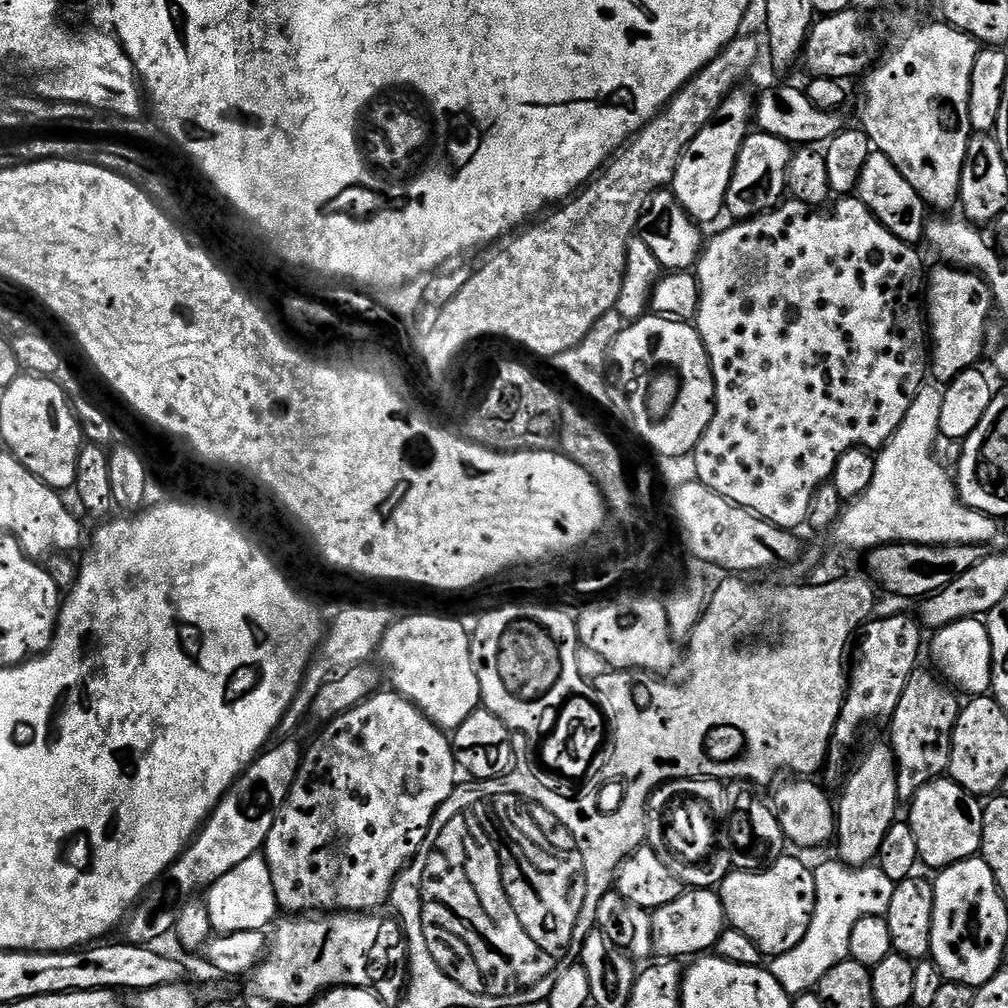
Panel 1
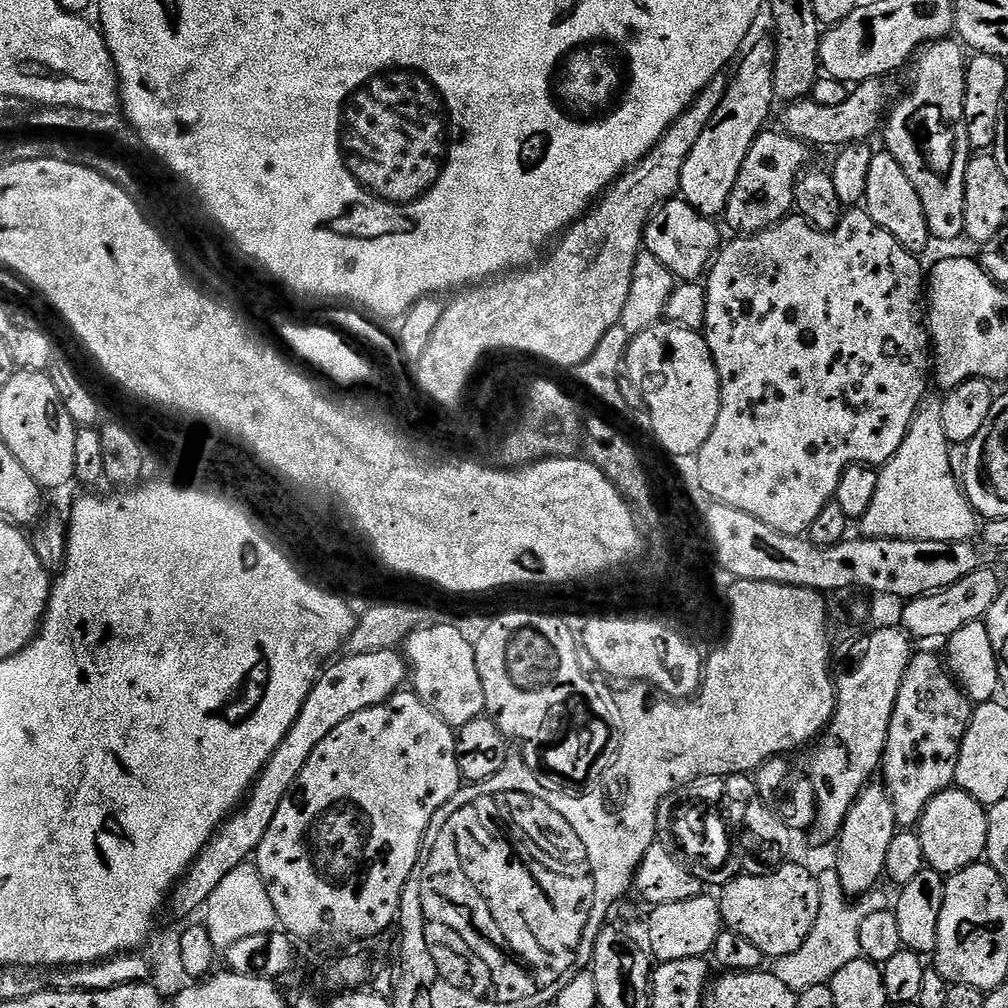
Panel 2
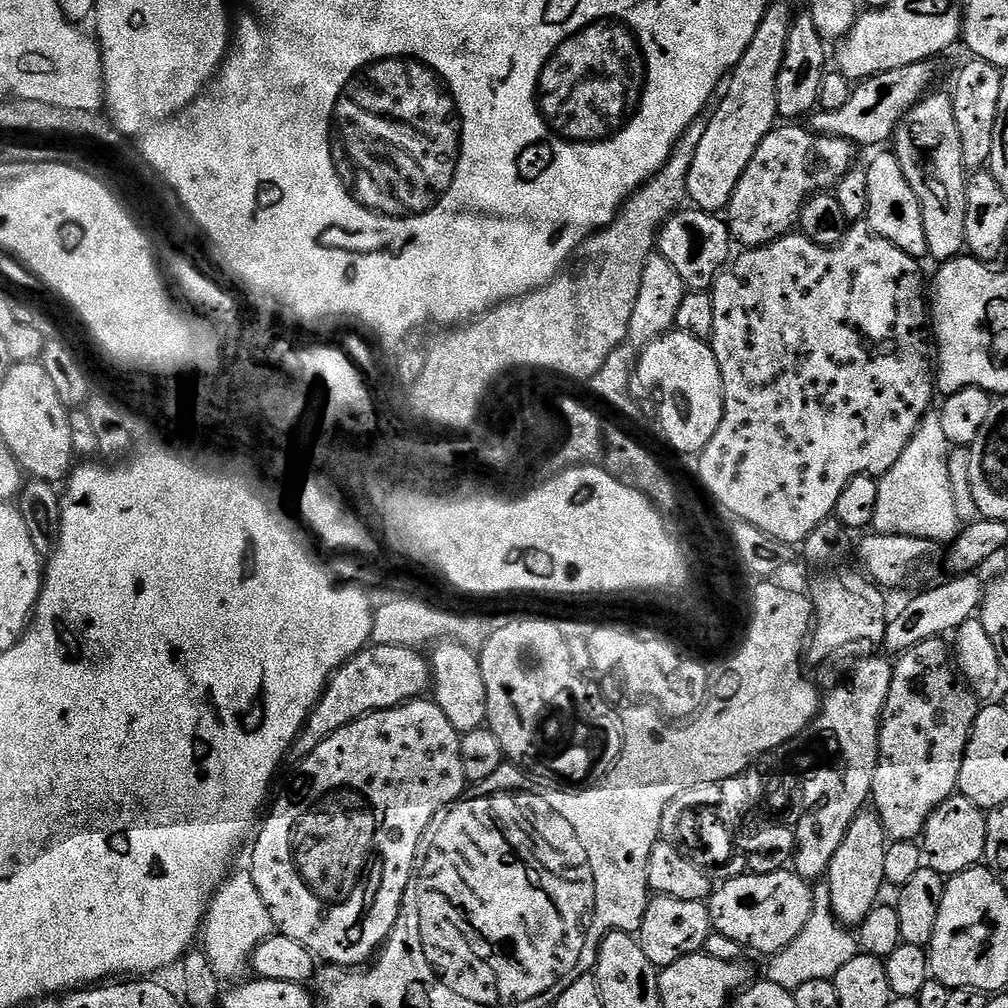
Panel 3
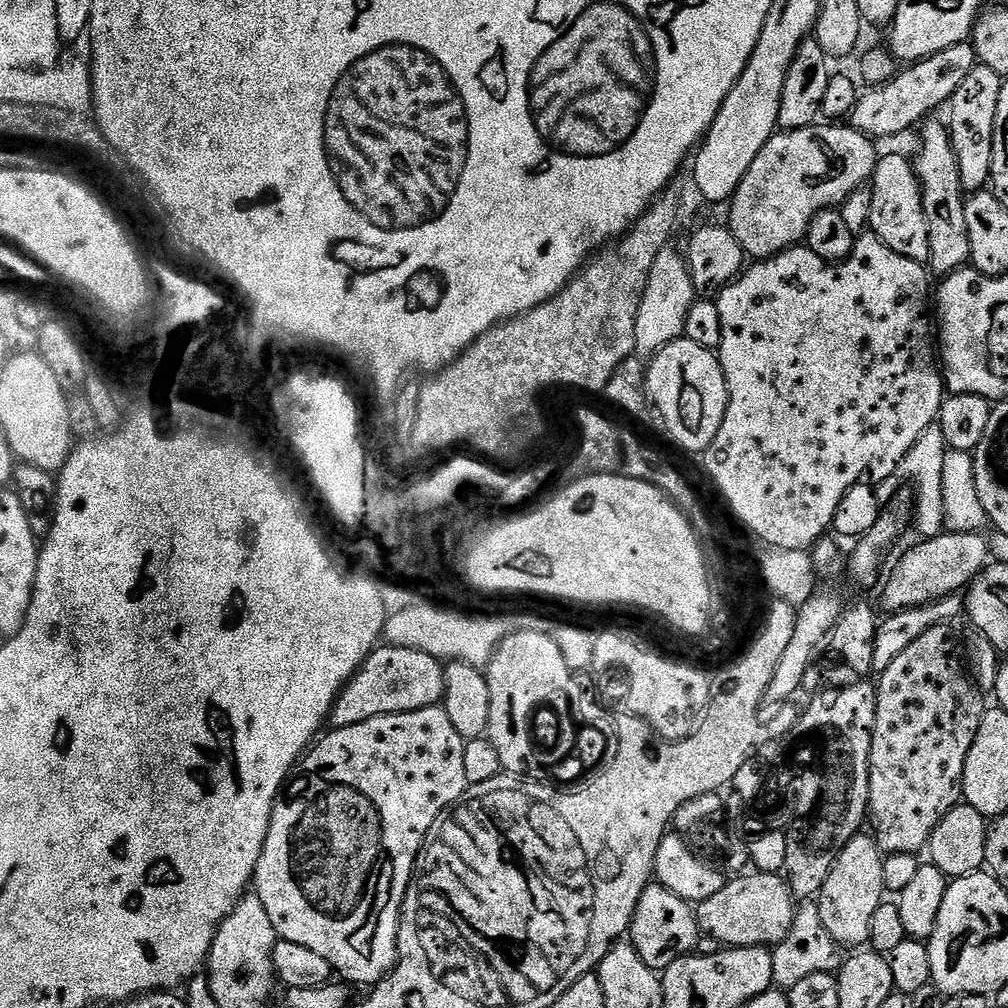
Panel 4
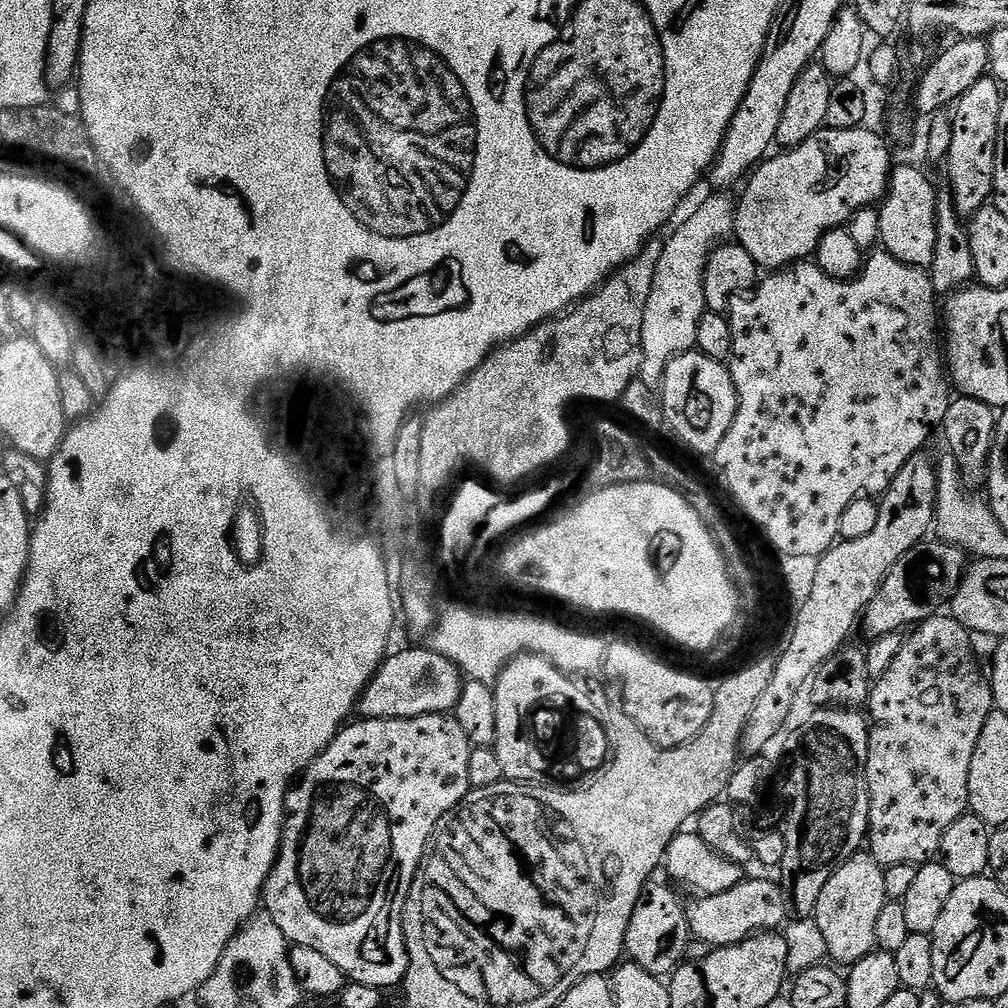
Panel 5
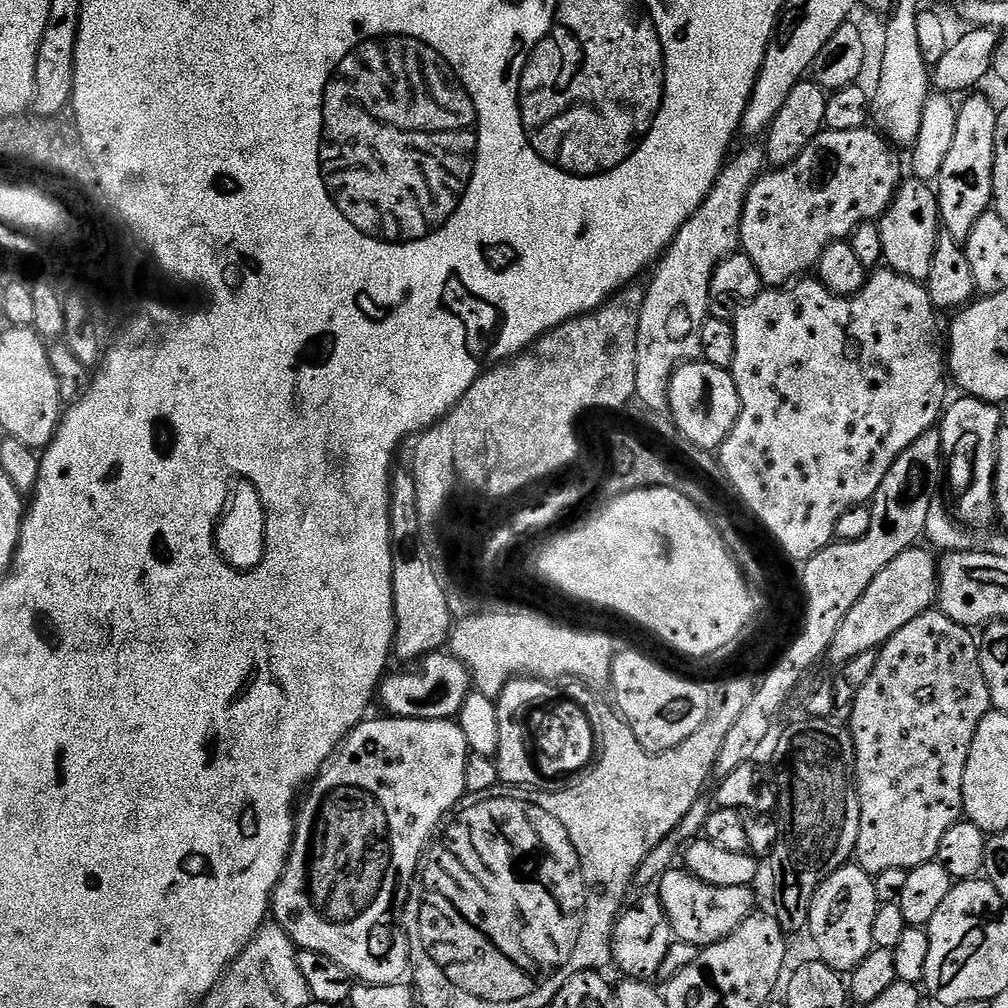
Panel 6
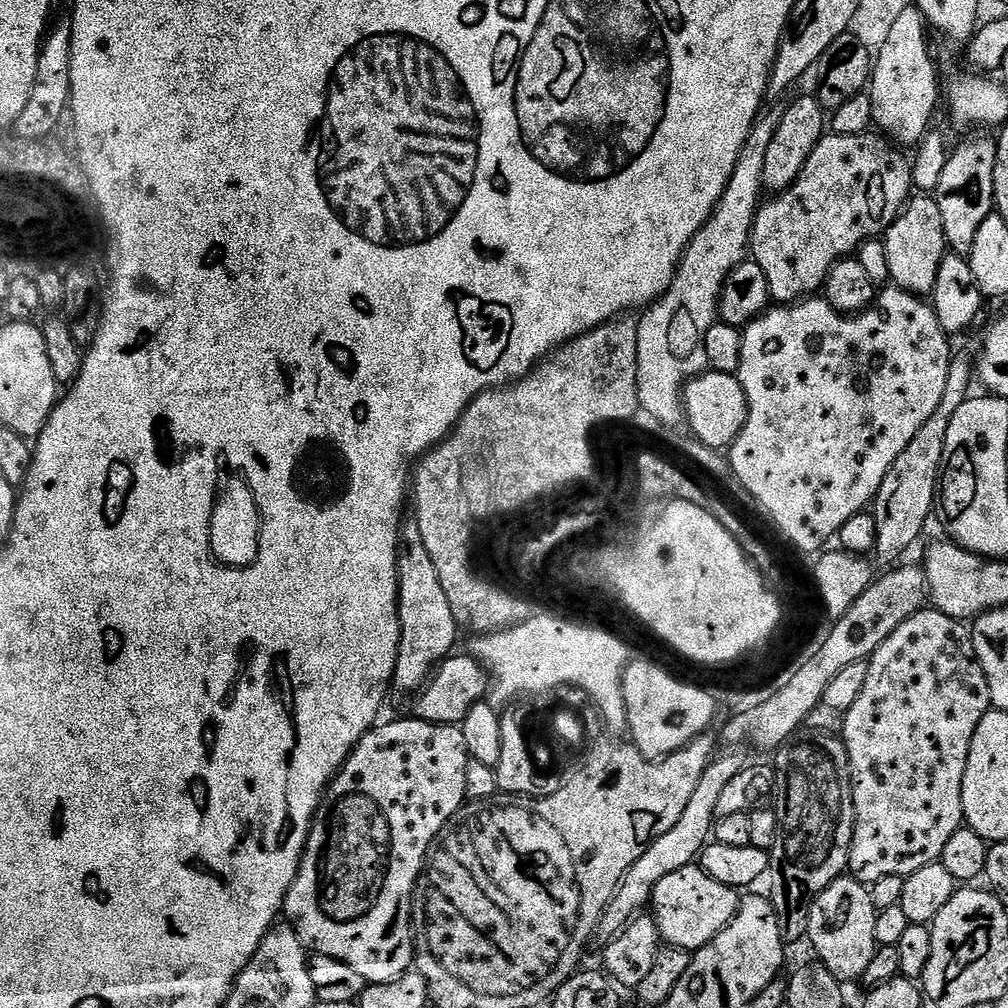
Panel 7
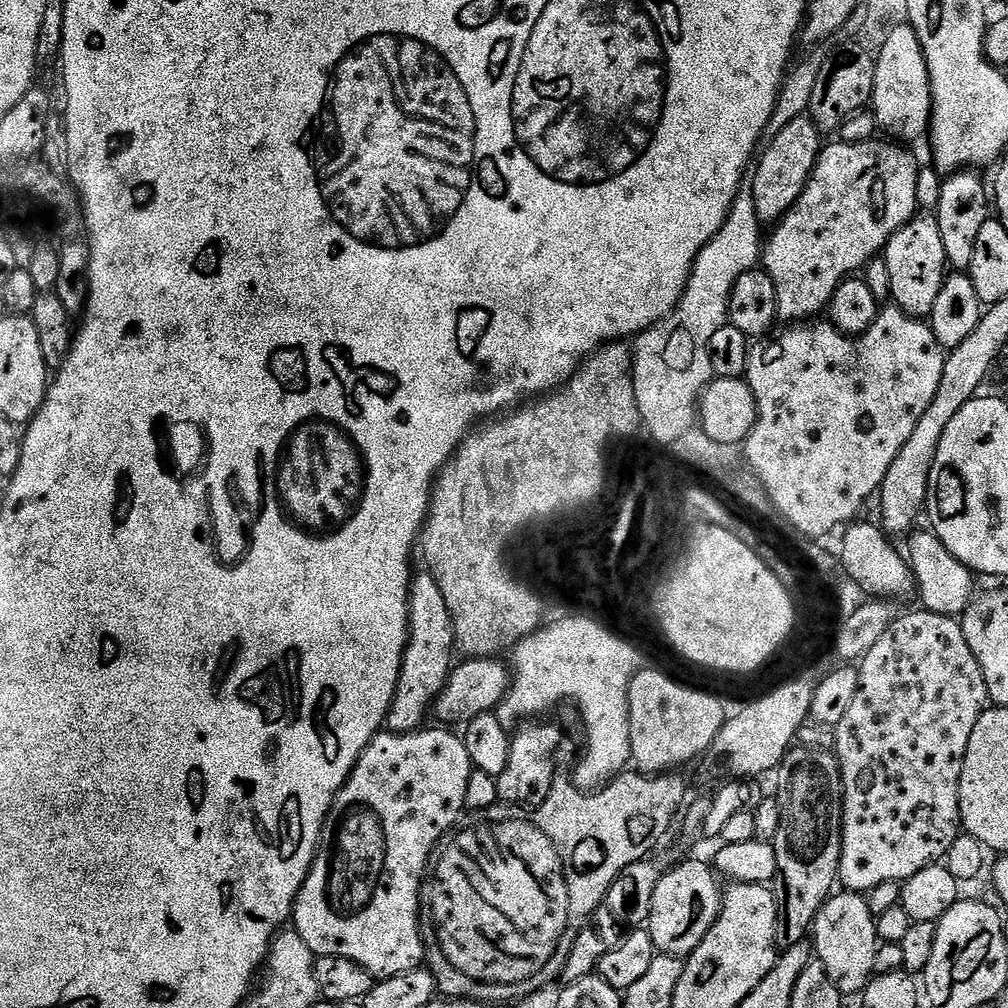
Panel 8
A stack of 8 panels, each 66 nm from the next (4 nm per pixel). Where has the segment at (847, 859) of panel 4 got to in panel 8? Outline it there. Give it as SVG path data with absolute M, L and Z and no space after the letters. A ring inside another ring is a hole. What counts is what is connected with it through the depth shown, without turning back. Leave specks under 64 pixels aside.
M840 890L829 896L812 924L810 943L815 959L822 966L826 966L830 982L834 982L841 994L855 997L863 993L876 972L874 958L882 941L876 936L876 917L861 893Z

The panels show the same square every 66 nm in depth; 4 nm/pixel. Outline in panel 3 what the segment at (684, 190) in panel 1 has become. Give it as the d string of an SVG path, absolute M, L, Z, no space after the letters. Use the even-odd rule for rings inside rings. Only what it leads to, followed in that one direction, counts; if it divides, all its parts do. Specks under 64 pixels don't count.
M769 3L768 13L754 34L754 42L746 46L746 54L742 54L727 77L724 97L722 92L720 105L719 100L715 105L716 113L707 117L706 135L698 142L698 154L694 154L694 166L690 166L688 179L687 199L693 200L699 211L720 214L727 209L738 178L742 178L746 166L750 166L750 158L754 158L754 150L758 150L762 138L777 127L778 74L782 70L793 19L794 12L786 5Z

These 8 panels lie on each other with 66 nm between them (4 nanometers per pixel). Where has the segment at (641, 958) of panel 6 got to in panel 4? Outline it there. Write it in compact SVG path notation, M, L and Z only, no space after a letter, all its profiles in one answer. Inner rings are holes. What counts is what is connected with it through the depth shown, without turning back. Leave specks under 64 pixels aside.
M650 882L646 890L642 890L642 898L632 919L630 943L646 966L657 974L663 973L664 969L678 962L678 958L689 955L701 935L696 908L687 900L678 898L674 890L666 890L666 886L655 882Z

